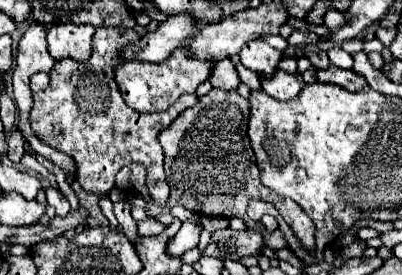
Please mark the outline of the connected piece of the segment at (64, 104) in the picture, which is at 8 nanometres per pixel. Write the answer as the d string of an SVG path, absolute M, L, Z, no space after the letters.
M101 27L93 35L93 55L89 61L79 63L69 58L55 61L49 87L33 95L29 123L39 141L73 157L77 181L85 191L111 191L115 187L117 171L129 161L139 161L147 167L147 189L153 201L163 205L169 199L169 187L163 173L163 149L157 137L185 109L197 103L197 95L181 95L165 113L137 113L127 107L117 89L115 67L123 63L121 49L135 41L139 41L139 35L133 29Z

